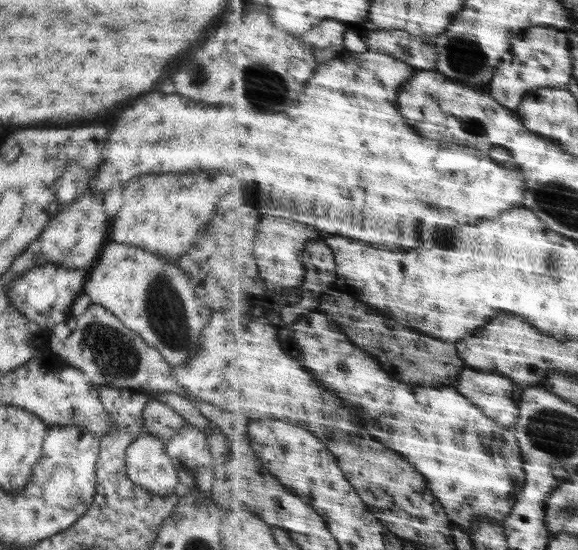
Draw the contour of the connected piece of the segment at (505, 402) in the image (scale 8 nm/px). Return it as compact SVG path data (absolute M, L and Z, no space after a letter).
M464 367L454 386L500 426L515 429L521 411L514 401L514 384L504 373Z

